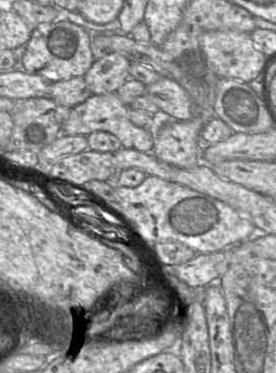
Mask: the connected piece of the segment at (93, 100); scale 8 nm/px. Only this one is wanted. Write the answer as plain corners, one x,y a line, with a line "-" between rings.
116,92
92,94
84,102
72,107
70,115
62,128
62,134
66,135
88,136
95,131
106,131
115,135
124,148
152,152
154,145
153,134
148,129
131,122
129,119
129,106
120,100

